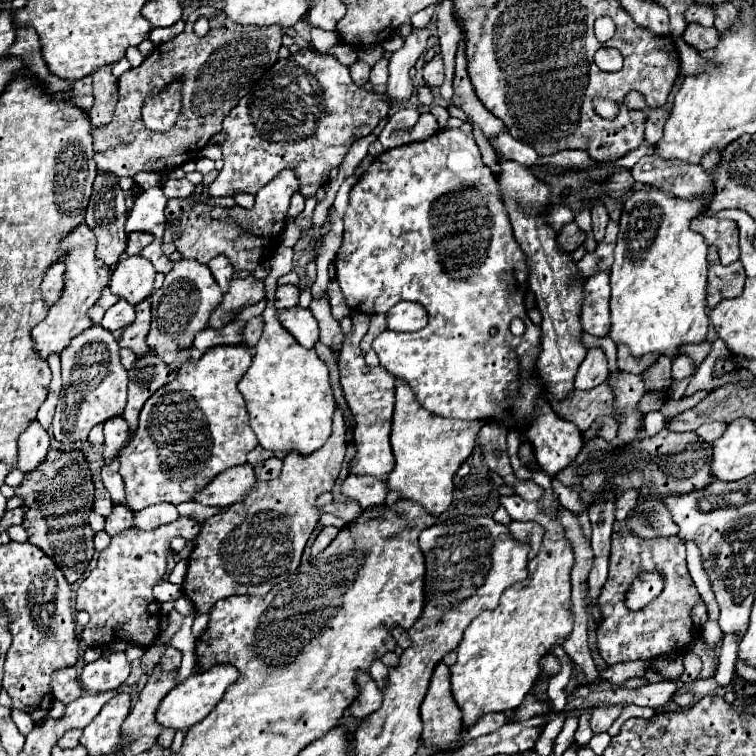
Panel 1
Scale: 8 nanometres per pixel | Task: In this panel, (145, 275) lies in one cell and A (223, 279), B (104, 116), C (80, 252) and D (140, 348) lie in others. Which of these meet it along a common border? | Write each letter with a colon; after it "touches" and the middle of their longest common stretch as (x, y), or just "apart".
A: apart
B: apart
C: touches (109, 277)
D: touches (142, 300)

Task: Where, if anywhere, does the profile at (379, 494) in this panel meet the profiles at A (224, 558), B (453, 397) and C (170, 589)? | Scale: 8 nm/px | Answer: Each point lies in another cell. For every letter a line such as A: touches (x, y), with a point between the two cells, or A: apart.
A: touches (356, 502)
B: apart
C: apart

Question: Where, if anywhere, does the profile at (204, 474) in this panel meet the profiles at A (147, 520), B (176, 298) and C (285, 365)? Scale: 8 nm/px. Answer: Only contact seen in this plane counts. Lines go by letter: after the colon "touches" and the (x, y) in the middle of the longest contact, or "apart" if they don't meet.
A: touches (156, 503)
B: touches (183, 363)
C: touches (245, 401)

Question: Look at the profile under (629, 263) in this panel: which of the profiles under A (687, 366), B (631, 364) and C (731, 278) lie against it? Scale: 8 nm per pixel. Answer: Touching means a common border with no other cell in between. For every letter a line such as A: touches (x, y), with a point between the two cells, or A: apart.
A: touches (677, 356)
B: touches (631, 355)
C: touches (706, 278)

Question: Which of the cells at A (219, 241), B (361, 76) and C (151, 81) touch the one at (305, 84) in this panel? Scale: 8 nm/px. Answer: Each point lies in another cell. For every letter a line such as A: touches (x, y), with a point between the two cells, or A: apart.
A: touches (280, 172)
B: touches (353, 79)
C: touches (246, 92)

